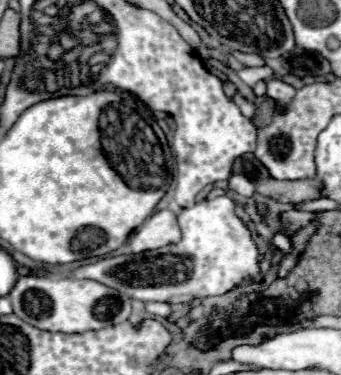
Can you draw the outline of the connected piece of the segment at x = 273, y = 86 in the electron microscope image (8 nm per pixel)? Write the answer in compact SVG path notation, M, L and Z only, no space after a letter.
M270 79L268 81L268 97L272 97L276 101L276 105L286 105L292 97L294 97L296 89L280 79Z

